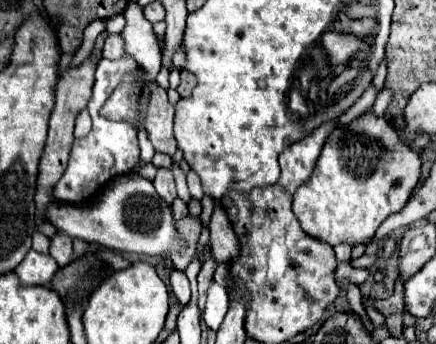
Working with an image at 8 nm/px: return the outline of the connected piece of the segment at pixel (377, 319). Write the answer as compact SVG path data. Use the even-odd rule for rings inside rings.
M370 296L363 297L362 303L371 322L375 327L385 326L386 325L385 317L380 312L376 311L376 309L370 307L370 305L366 305L366 299L369 298Z

